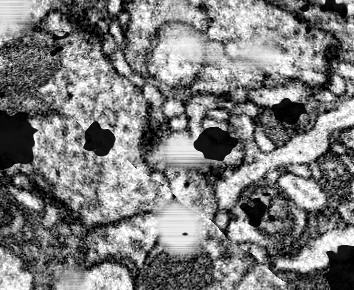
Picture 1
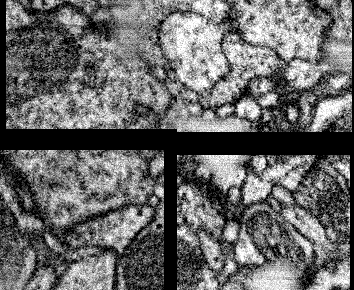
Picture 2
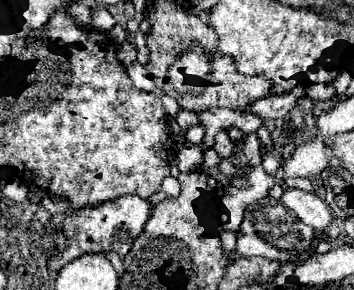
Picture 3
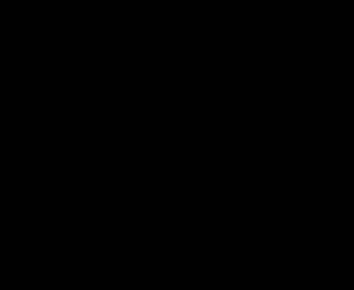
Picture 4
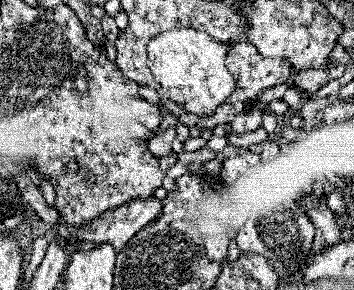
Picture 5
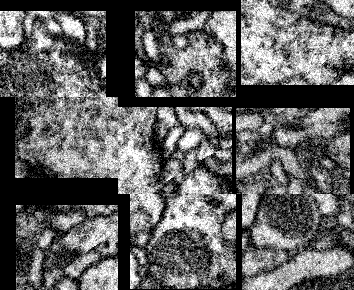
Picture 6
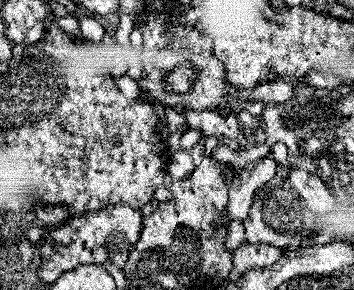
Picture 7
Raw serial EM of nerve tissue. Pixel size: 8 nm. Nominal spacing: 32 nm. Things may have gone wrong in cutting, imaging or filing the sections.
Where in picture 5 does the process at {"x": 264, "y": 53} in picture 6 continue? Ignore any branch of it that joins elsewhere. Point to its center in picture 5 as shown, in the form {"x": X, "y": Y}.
{"x": 288, "y": 23}

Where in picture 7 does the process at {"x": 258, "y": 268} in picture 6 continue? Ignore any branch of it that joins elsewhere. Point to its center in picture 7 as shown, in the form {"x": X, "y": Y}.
{"x": 247, "y": 257}

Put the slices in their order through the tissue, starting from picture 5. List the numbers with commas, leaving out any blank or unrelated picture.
5, 2, 1, 3, 7, 6

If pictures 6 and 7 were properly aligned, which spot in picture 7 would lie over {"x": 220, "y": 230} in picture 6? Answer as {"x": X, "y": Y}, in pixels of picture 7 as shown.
{"x": 207, "y": 227}

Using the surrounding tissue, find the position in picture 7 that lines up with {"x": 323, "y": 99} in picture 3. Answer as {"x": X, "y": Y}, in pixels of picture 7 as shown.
{"x": 332, "y": 86}

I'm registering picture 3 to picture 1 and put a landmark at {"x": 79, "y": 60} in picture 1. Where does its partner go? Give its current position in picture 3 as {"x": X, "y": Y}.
{"x": 93, "y": 69}

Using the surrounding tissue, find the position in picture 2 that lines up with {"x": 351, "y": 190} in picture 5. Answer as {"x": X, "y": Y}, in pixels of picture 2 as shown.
{"x": 339, "y": 210}

